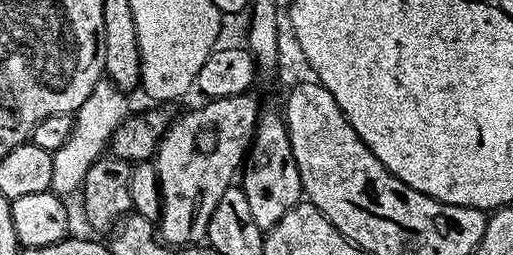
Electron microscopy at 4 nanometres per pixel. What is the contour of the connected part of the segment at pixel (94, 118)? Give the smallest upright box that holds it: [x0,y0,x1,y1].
[50,78,129,198]

